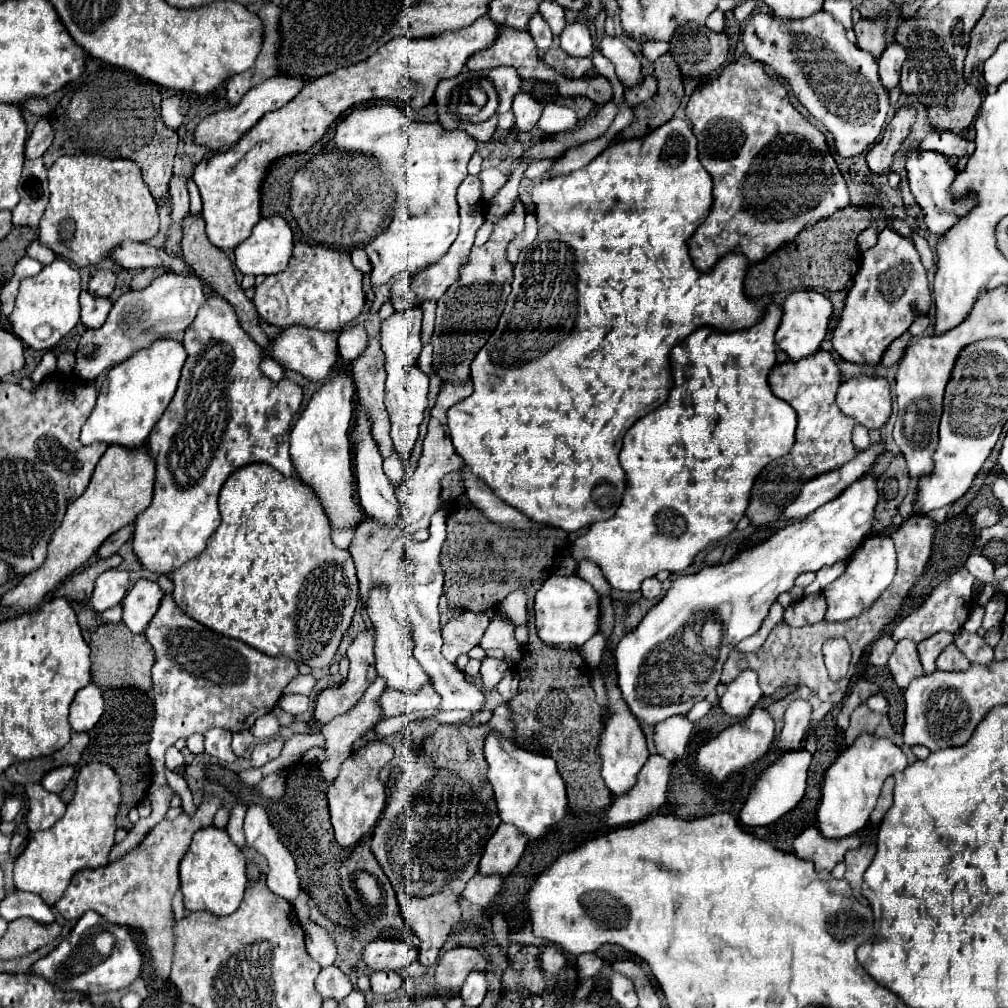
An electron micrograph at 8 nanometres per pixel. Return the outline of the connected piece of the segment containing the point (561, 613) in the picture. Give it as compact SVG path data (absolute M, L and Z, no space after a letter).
M550 576L536 592L536 630L544 644L556 648L580 648L600 626L600 594L580 576Z

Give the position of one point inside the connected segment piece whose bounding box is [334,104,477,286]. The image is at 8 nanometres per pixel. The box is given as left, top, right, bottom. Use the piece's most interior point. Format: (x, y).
(426, 163)

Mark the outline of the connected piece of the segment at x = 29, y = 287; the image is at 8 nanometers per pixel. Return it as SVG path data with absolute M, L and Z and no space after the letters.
M54 260L50 266L44 266L40 274L24 278L16 296L16 306L8 316L12 332L34 350L44 352L54 348L80 320L80 290L80 274L64 260Z

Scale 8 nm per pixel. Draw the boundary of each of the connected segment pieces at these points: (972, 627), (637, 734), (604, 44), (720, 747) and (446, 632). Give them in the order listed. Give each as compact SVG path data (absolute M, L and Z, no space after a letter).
M974 608L972 612L970 612L970 616L968 616L968 620L964 622L964 628L968 630L968 632L978 632L978 628L980 628L980 624L982 624L982 616L984 616L984 608Z
M612 674L606 676L606 690L608 690L608 706L606 706L606 722L600 734L600 744L598 744L598 754L602 758L602 778L606 786L610 788L612 794L620 796L626 794L634 784L636 784L636 774L648 760L648 748L646 748L646 738L644 732L636 720L636 716L630 712L626 702L622 700L622 694L616 686L616 678Z
M604 32L602 42L600 42L600 50L606 58L612 60L612 64L616 66L616 74L626 88L634 88L634 86L642 84L644 76L642 76L640 60L626 44L618 44L616 38L612 38Z
M754 708L748 718L732 724L724 732L720 732L714 740L704 743L697 752L696 765L704 776L710 776L716 782L722 782L730 772L744 768L764 756L774 740L774 720L764 708Z
M460 612L456 618L444 624L442 628L444 658L454 664L460 654L466 654L474 646L478 646L488 624L490 620L486 614L474 614L474 612Z

